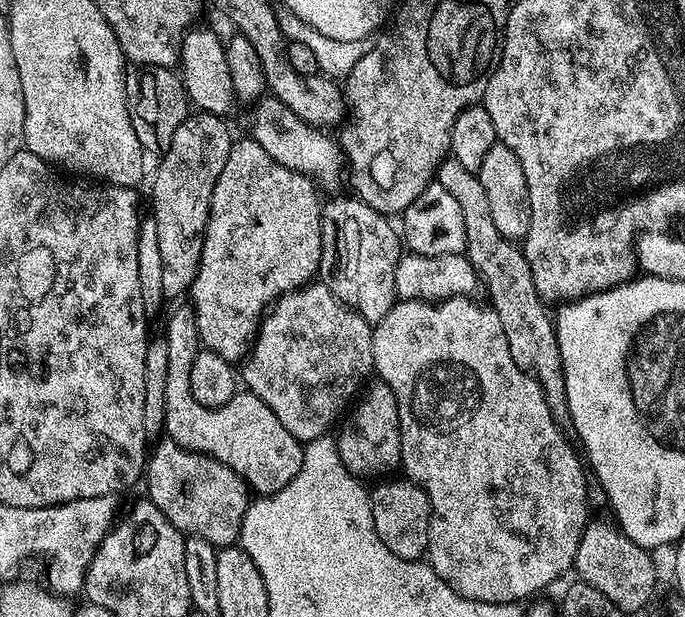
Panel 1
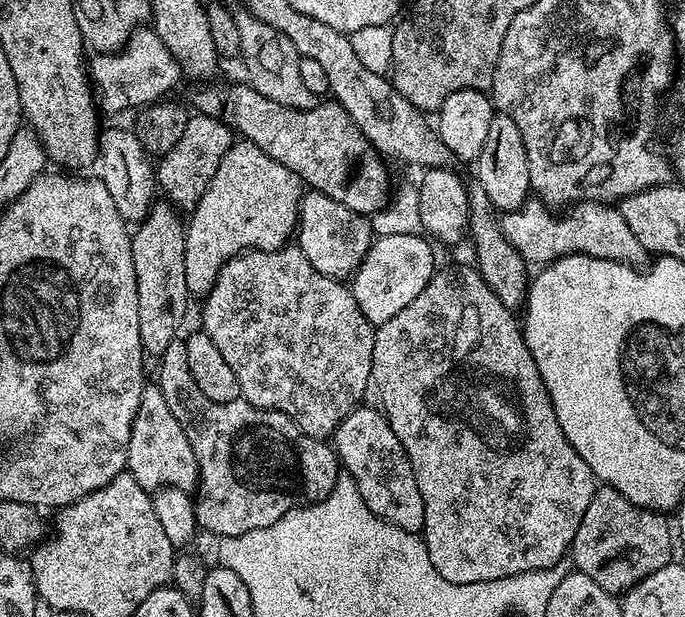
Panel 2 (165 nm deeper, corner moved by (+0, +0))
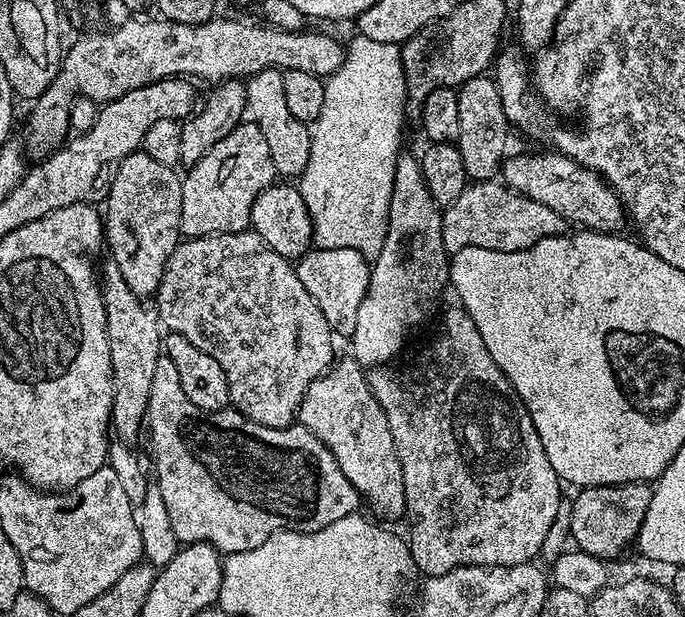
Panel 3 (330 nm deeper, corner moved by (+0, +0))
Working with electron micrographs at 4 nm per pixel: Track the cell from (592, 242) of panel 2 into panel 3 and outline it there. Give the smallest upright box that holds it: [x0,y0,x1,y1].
[442,179,565,254]

